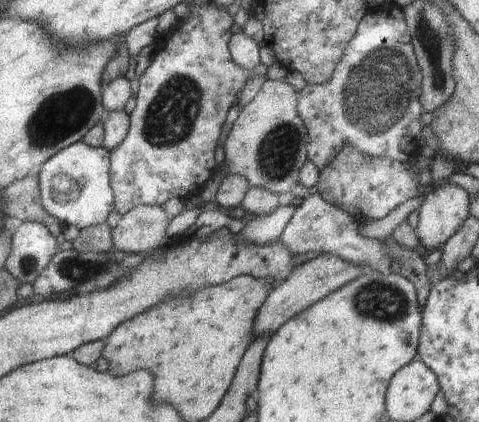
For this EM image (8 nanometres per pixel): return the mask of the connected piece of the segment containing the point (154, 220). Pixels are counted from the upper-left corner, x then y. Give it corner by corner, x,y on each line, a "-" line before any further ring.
141,205
124,215
114,229
116,248
131,254
150,255
173,240
169,237
171,215
159,205

